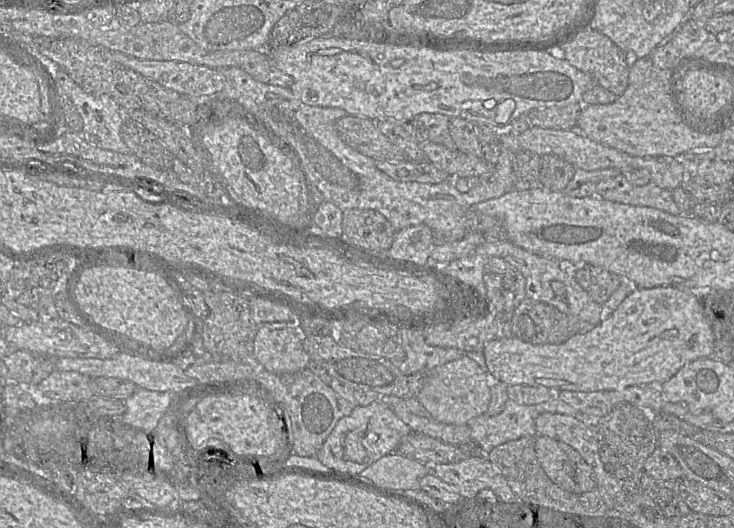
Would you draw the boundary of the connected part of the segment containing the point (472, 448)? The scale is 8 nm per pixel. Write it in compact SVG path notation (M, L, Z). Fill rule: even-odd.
M554 396L550 400L536 405L522 405L508 399L504 410L495 416L486 414L471 419L467 425L470 428L470 441L467 443L458 444L458 448L462 450L466 456L487 456L492 449L505 442L519 439L523 436L543 436L535 432L535 419L542 413L556 413L568 415L582 421L587 426L598 425L601 417L590 416L586 413L577 410L573 406Z

